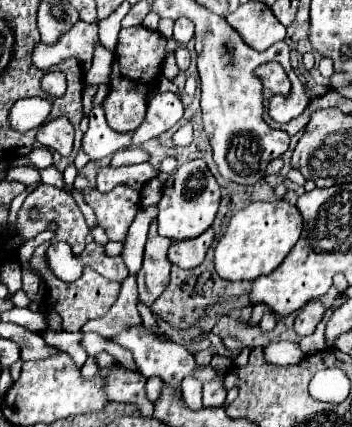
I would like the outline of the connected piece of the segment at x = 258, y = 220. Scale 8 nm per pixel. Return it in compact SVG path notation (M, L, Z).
M252 202L232 216L214 250L214 266L224 280L256 280L276 270L302 232L302 216L296 206L280 202Z

